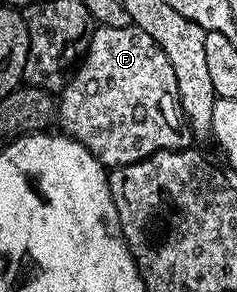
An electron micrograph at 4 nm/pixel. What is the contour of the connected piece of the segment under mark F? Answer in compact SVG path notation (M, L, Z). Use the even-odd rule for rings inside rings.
M99 26L92 31L87 52L70 73L62 92L58 93L57 120L60 125L63 123L62 131L66 135L81 142L81 146L89 149L108 169L118 168L120 164L132 164L155 152L177 152L193 144L193 133L187 127L183 108L179 105L177 74L173 74L173 66L169 66L169 58L165 58L161 46L157 46L149 34L134 26Z

